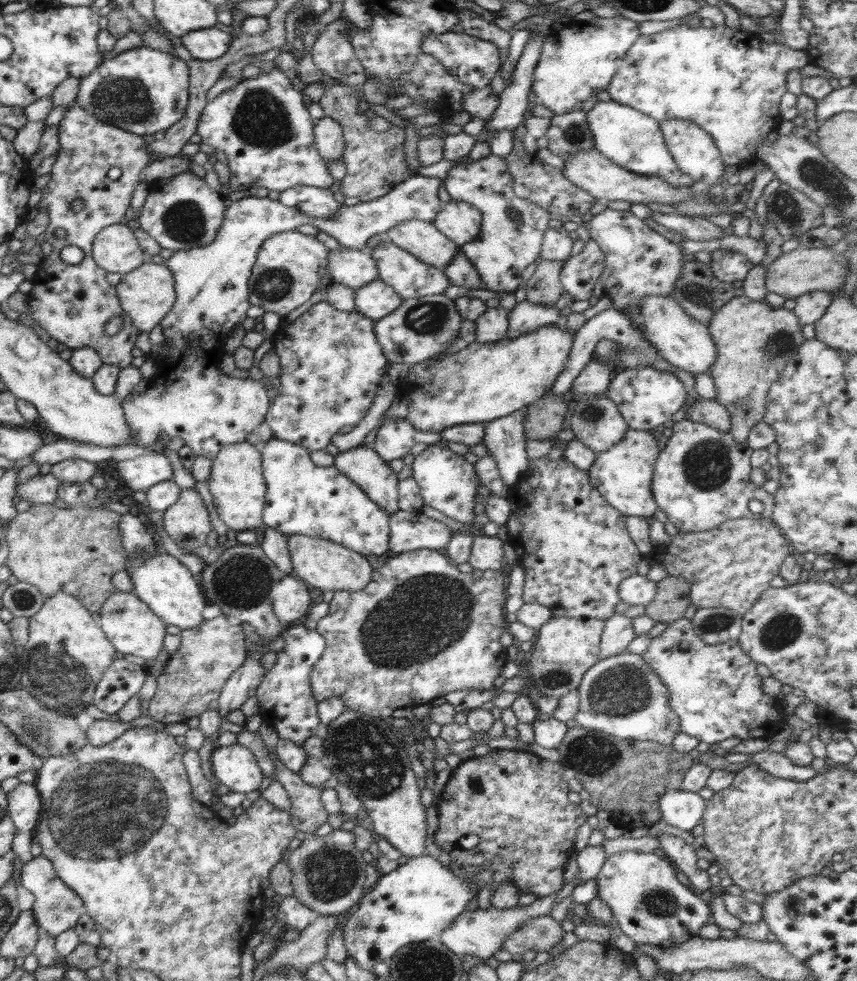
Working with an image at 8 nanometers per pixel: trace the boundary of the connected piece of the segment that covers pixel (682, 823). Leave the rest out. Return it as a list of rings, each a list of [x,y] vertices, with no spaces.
[[[680,789],[664,793],[659,800],[662,821],[680,830],[691,831],[701,822],[706,799],[698,793]]]

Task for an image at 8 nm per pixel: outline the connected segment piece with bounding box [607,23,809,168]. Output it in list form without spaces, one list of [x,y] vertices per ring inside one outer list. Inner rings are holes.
[[[685,23],[681,26],[676,26],[670,30],[664,30],[664,32],[658,32],[656,34],[650,34],[650,36],[641,35],[635,44],[632,44],[632,48],[626,52],[622,64],[617,68],[616,74],[612,77],[610,84],[607,86],[607,91],[611,96],[612,101],[624,104],[624,106],[630,106],[637,112],[642,112],[646,116],[654,118],[658,122],[666,122],[666,120],[684,120],[684,122],[692,122],[696,126],[700,126],[702,130],[712,135],[714,144],[718,147],[721,159],[724,164],[730,167],[740,166],[740,164],[746,164],[750,166],[752,162],[758,161],[756,157],[757,146],[766,139],[768,132],[775,130],[778,125],[781,124],[780,115],[780,99],[782,95],[788,92],[786,90],[786,74],[790,70],[801,69],[803,66],[808,65],[808,56],[802,50],[794,50],[781,41],[777,41],[774,44],[768,44],[761,40],[759,33],[749,33],[740,30],[732,30],[726,25],[714,26],[714,28],[704,28],[704,26],[698,26],[698,28],[690,28]]]

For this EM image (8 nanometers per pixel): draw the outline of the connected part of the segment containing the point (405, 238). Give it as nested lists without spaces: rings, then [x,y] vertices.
[[[412,219],[405,220],[385,232],[384,239],[403,248],[420,262],[442,269],[452,264],[460,252],[460,245],[444,236],[433,222]]]

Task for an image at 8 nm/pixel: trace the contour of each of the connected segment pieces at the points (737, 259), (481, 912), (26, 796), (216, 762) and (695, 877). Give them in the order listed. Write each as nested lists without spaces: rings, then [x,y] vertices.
[[[718,249],[713,253],[710,267],[713,275],[722,282],[744,280],[748,271],[753,268],[753,264],[738,252]]]
[[[556,894],[545,897],[537,897],[531,905],[520,907],[516,905],[512,908],[496,908],[488,907],[488,909],[480,909],[474,911],[464,911],[459,914],[459,917],[454,923],[449,924],[448,928],[436,938],[445,948],[448,948],[454,955],[465,956],[470,955],[480,960],[492,958],[493,955],[502,950],[502,944],[506,937],[528,919],[533,919],[537,916],[550,915]]]
[[[18,783],[7,793],[8,810],[14,826],[20,832],[30,832],[39,823],[42,801],[34,784]]]
[[[237,743],[217,746],[211,753],[211,761],[215,782],[228,786],[231,791],[246,794],[262,786],[265,774],[254,753],[245,746]]]
[[[663,833],[657,836],[660,848],[659,853],[666,856],[675,868],[684,872],[690,882],[700,890],[710,890],[710,875],[696,865],[698,856],[694,853],[695,846],[688,844],[681,837]]]

